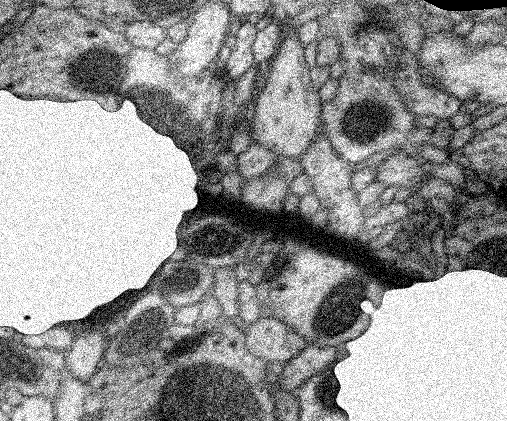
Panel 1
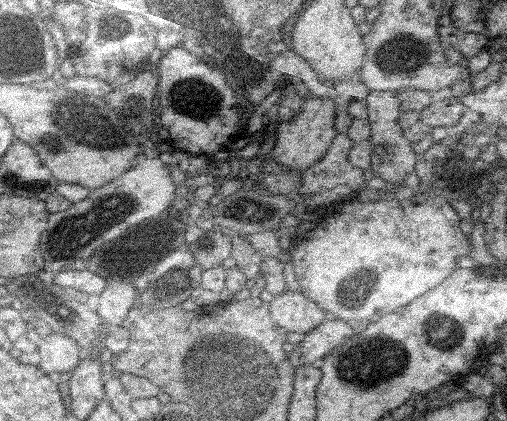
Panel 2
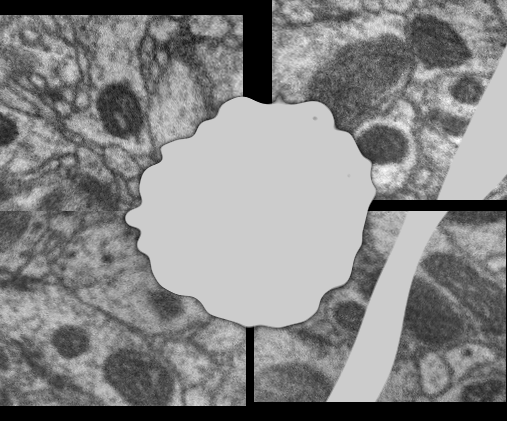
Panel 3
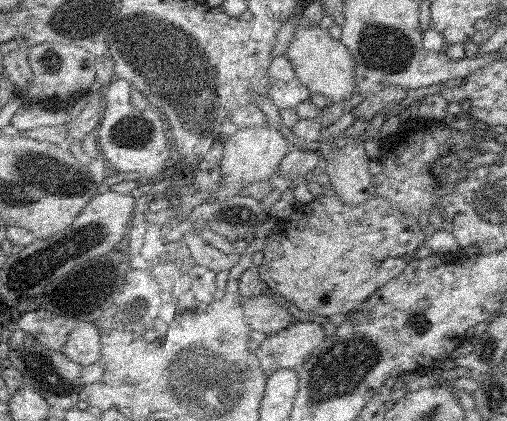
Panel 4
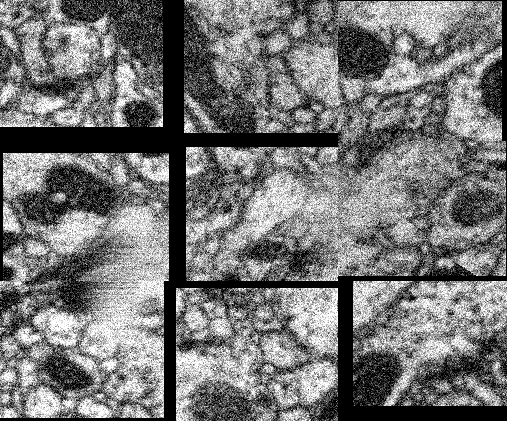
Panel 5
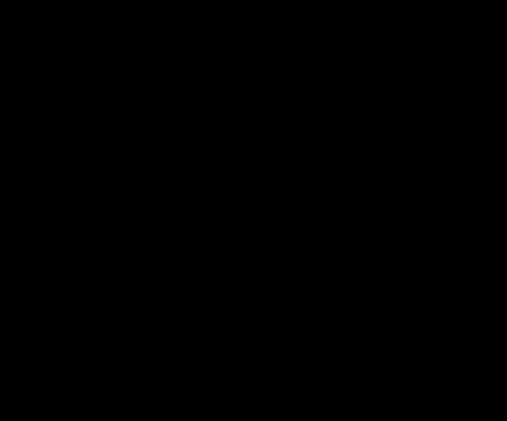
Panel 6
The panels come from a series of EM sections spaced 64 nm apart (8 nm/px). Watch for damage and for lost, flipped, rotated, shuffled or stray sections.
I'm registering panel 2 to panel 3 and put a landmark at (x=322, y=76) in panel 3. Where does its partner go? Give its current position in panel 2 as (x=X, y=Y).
(x=235, y=31)

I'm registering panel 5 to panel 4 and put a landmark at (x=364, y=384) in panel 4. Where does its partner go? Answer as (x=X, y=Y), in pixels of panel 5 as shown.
(x=391, y=393)

